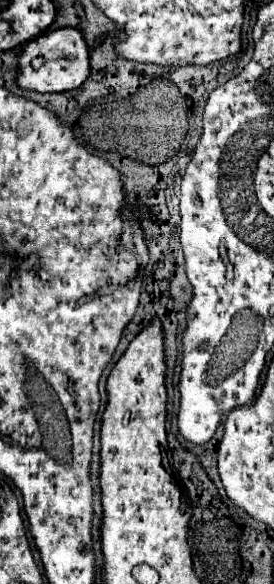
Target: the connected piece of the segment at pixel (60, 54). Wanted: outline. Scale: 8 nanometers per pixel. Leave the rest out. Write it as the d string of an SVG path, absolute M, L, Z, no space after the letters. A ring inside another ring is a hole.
M74 28L48 30L28 42L22 44L22 52L18 54L16 82L22 90L36 92L66 92L78 88L90 76L90 60L82 34Z

